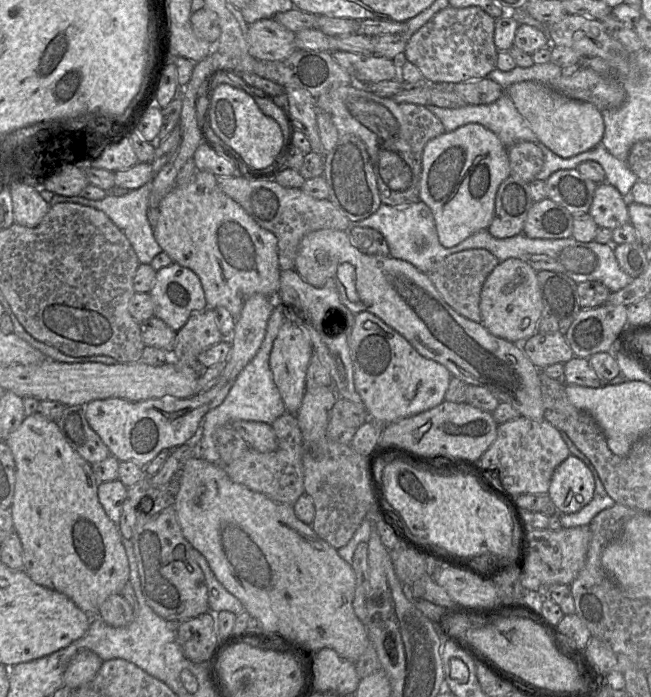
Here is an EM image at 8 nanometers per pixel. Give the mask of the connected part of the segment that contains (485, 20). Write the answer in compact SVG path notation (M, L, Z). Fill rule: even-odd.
M447 6L408 39L403 59L415 65L427 83L457 84L486 78L497 63L495 22L495 18L478 6Z

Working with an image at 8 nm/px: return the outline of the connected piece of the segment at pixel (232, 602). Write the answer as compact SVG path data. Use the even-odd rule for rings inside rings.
M194 548L192 549L192 556L204 574L208 589L209 612L229 611L235 615L242 613L244 611L242 603L217 580L206 558Z

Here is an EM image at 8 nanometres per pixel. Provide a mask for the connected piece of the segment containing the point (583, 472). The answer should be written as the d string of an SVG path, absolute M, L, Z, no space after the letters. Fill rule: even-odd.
M569 455L552 475L548 495L560 513L580 511L593 498L595 481L588 467Z

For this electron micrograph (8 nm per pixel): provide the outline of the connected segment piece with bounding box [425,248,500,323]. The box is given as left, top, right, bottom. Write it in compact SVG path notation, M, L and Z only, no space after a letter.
M469 249L447 256L425 274L445 302L457 313L473 322L481 323L480 292L486 278L499 263L500 261L486 249Z

